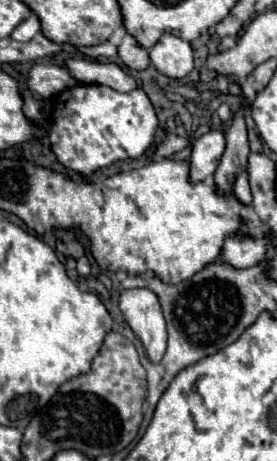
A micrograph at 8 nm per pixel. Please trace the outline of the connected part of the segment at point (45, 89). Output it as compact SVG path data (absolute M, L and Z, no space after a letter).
M33 64L27 78L29 90L41 98L51 98L53 94L75 86L77 82L69 76L67 68L53 64Z

